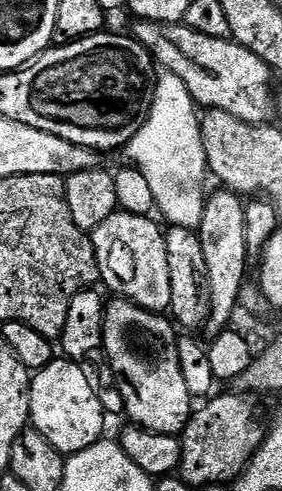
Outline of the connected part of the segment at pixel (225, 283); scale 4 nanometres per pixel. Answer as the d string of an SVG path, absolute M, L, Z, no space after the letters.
M217 188L205 200L203 220L199 227L201 243L203 244L203 260L207 264L207 280L211 308L209 320L203 330L206 335L220 334L230 325L229 322L243 298L245 286L245 269L251 265L249 249L247 248L247 224L245 223L245 202L242 195L234 194L231 190Z

